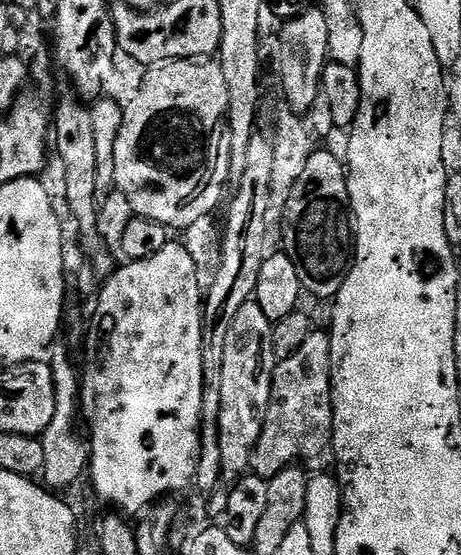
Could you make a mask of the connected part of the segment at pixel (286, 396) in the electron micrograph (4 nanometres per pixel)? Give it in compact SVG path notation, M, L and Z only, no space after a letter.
M313 330L310 338L299 341L294 355L284 356L276 365L270 406L266 410L264 429L252 454L250 468L253 473L269 481L274 474L297 462L308 470L324 470L332 459L332 337L327 331Z

